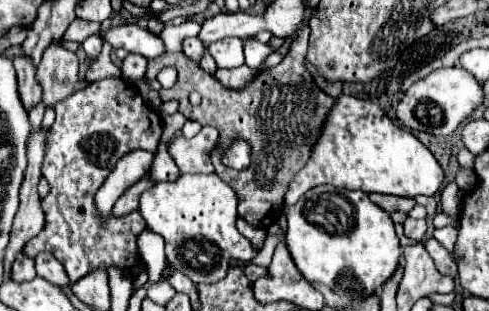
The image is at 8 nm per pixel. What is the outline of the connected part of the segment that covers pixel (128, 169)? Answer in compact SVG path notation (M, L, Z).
M140 149L122 157L122 161L118 161L108 181L96 193L96 209L100 211L100 215L108 215L112 211L116 199L130 185L134 185L144 173L150 171L152 161L154 161L154 153L140 151Z

